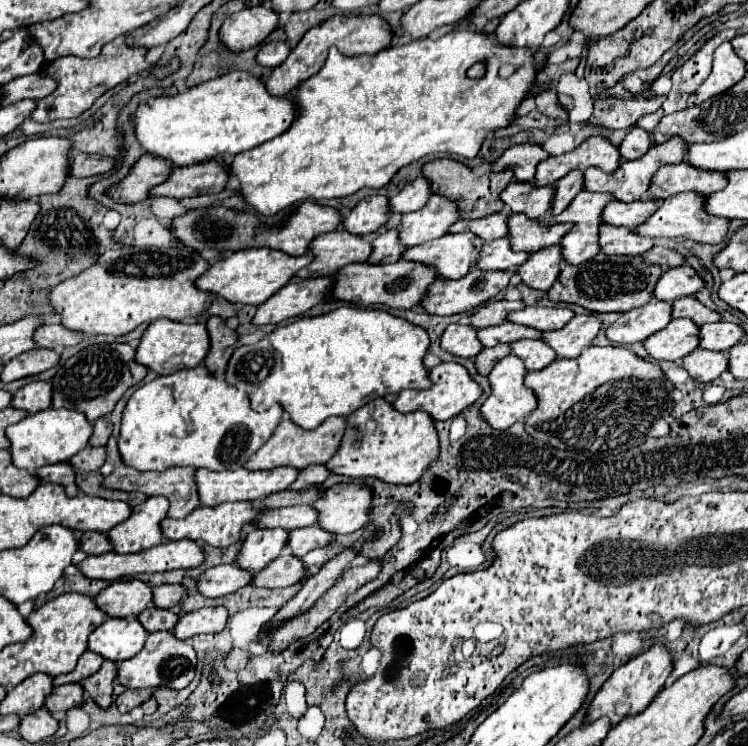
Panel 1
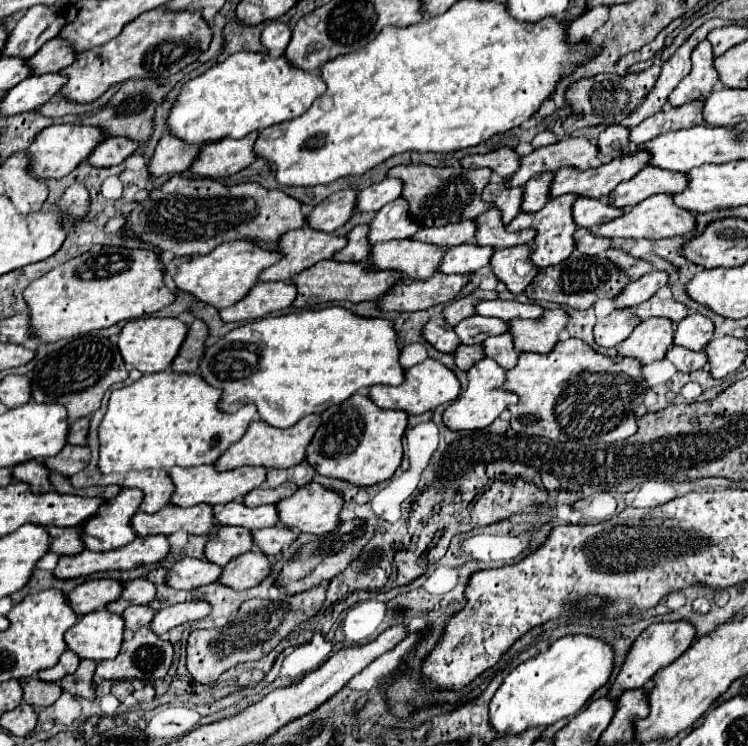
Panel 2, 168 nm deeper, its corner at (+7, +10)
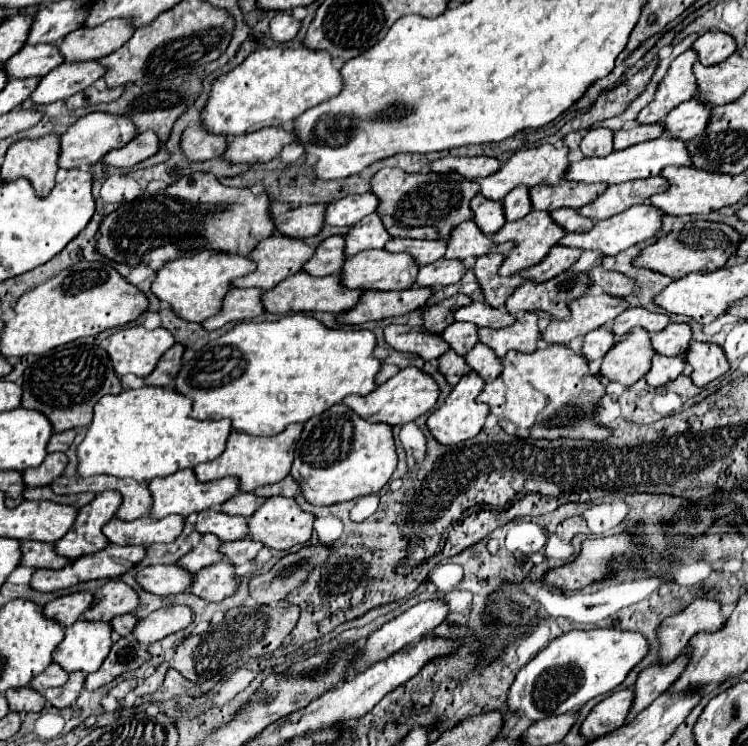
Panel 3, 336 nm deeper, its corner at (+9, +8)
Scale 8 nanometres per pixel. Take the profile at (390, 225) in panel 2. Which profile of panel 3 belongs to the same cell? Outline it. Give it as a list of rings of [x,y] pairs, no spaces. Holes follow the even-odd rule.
[[[371,213],[347,233],[345,255],[353,257],[365,249],[383,249],[389,239],[393,237],[385,231],[381,217],[377,213]]]

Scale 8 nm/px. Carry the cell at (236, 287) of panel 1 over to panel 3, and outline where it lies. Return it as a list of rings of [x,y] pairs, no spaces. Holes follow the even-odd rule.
[[[201,251],[193,257],[181,257],[157,271],[151,291],[171,305],[171,309],[185,321],[203,323],[211,315],[217,315],[231,283],[255,271],[255,263],[249,257],[225,253],[225,251]]]

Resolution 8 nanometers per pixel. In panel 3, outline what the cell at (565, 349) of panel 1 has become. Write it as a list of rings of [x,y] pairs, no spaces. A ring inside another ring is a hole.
[[[521,313],[517,315],[517,321],[509,327],[503,329],[493,329],[493,327],[481,327],[479,329],[479,341],[489,345],[497,357],[505,357],[507,351],[535,351],[541,341],[541,331],[537,327],[537,313]]]

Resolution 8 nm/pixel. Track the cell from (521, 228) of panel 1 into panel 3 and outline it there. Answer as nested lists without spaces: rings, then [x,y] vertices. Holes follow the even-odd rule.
[[[465,221],[453,229],[451,237],[447,239],[447,259],[467,259],[467,257],[481,257],[489,253],[503,253],[507,255],[515,243],[493,243],[475,221]]]

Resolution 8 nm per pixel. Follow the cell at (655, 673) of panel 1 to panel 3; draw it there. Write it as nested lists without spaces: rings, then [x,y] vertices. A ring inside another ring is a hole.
[[[695,599],[689,607],[685,607],[681,613],[667,617],[657,627],[657,639],[659,639],[659,665],[671,663],[681,655],[685,645],[695,633],[701,631],[717,631],[725,619],[721,617],[719,603],[709,599]]]

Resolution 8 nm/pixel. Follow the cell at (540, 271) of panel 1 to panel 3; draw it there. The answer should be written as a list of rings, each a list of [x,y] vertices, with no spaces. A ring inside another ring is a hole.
[[[489,253],[489,255],[481,255],[473,267],[475,277],[477,277],[477,281],[485,293],[485,299],[491,307],[503,307],[505,301],[509,299],[509,295],[513,295],[513,291],[523,281],[519,273],[501,277],[499,267],[503,261],[505,261],[505,255]]]

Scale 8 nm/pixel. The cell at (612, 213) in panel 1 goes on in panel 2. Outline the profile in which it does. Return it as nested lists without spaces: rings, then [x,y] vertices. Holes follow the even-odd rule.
[[[581,197],[581,199],[575,199],[575,203],[573,203],[573,219],[575,219],[577,227],[585,227],[585,229],[607,223],[607,221],[619,217],[619,213],[623,213],[623,209],[615,209],[613,205],[609,205],[603,199],[591,201],[587,197]]]

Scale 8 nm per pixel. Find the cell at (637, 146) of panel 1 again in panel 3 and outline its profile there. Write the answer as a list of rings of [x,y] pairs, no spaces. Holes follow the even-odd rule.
[[[591,129],[581,141],[581,153],[585,157],[605,157],[613,151],[613,131],[611,129]]]

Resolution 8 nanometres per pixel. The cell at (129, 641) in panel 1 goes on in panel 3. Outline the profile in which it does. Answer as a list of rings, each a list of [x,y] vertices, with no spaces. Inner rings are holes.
[[[77,621],[65,629],[65,639],[53,651],[53,661],[67,673],[93,673],[107,659],[113,639],[111,625],[99,621]]]

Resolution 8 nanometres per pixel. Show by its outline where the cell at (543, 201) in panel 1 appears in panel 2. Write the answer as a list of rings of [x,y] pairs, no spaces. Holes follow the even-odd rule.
[[[489,183],[483,189],[481,199],[493,203],[501,211],[503,225],[507,225],[519,213],[519,201],[523,199],[523,189],[521,187],[507,189],[503,183]]]

